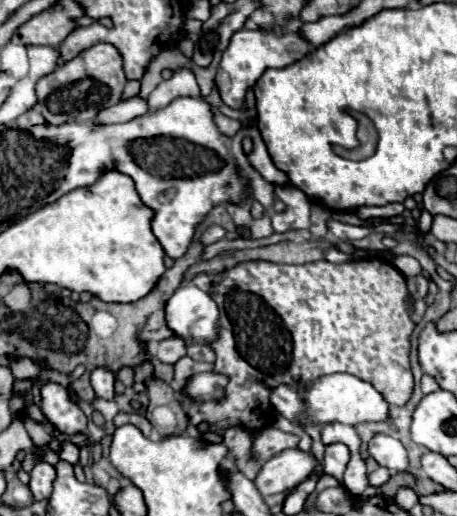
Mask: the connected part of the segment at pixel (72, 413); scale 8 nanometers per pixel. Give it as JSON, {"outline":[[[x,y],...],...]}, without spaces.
{"outline":[[[46,382],[40,388],[42,404],[40,410],[54,428],[64,434],[86,432],[86,416],[80,406],[70,398],[68,390],[56,382]]]}

